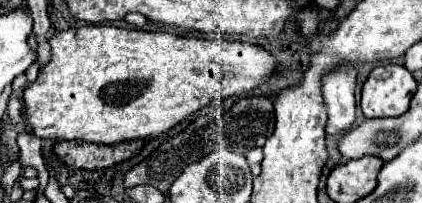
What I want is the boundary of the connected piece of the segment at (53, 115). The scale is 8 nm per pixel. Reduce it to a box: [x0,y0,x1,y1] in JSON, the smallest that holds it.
[24,24,276,170]

